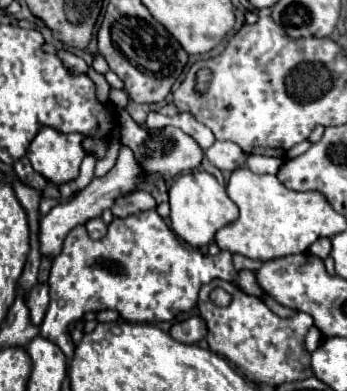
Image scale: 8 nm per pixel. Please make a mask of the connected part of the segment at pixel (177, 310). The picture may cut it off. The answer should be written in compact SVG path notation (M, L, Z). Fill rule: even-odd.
M156 209L140 211L124 219L114 217L108 225L106 237L100 241L92 241L86 227L74 227L64 241L62 253L54 259L50 269L50 307L40 331L42 337L54 341L70 359L72 339L68 337L68 325L84 313L112 309L124 321L172 321L196 305L202 285L212 279L234 281L236 275L238 271L232 265L230 251L220 251L214 257L194 247L190 251L186 243L172 233Z

